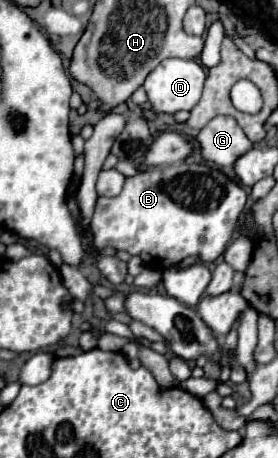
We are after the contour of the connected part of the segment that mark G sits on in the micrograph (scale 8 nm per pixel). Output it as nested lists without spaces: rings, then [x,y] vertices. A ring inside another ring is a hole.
[[[213,117],[195,137],[203,157],[223,167],[233,167],[233,161],[255,147],[233,117]]]

